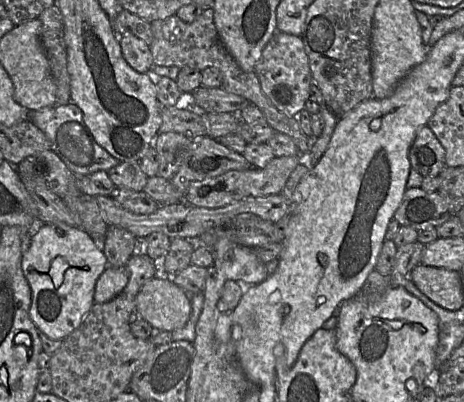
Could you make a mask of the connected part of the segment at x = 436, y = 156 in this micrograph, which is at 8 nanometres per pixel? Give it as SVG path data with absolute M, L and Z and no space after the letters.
M428 126L418 130L408 157L411 168L424 177L440 176L446 167L445 149Z

